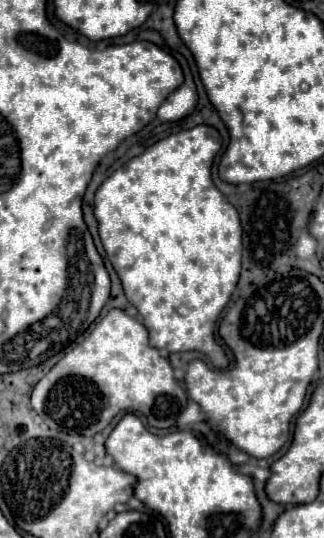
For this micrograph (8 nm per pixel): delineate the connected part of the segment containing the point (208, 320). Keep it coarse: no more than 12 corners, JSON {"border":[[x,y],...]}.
{"border":[[197,125],[101,183],[107,257],[151,347],[227,367],[241,219]]}

